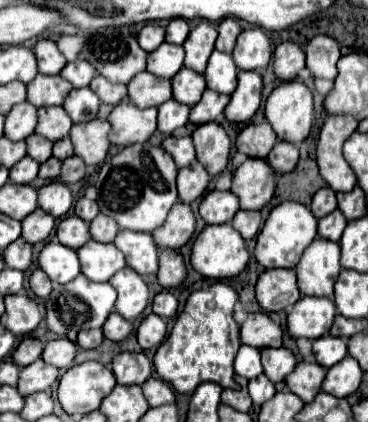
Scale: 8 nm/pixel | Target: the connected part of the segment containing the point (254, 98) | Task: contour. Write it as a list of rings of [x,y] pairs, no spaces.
[[[239,72],[237,76],[237,90],[231,96],[231,102],[225,108],[225,116],[231,122],[245,122],[249,120],[259,104],[261,104],[261,90],[263,80],[257,72]]]

